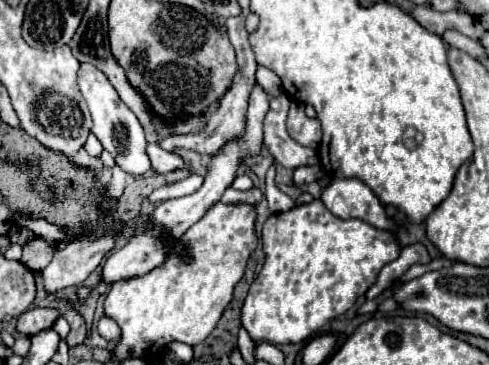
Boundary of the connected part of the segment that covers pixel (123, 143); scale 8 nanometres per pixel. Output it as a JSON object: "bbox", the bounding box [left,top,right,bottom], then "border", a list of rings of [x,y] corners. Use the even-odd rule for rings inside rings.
{"bbox":[79,64,151,176],"border":[[[81,64],[79,88],[91,110],[91,118],[93,118],[91,132],[97,136],[97,140],[103,144],[103,148],[107,152],[111,152],[117,166],[131,176],[141,176],[141,174],[149,172],[151,162],[149,162],[149,154],[145,150],[147,140],[145,140],[143,126],[137,122],[137,116],[119,100],[115,88],[109,84],[107,76],[103,72],[99,72],[93,64]]]}

